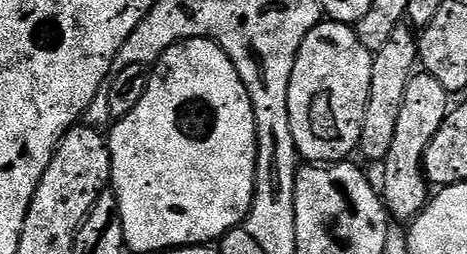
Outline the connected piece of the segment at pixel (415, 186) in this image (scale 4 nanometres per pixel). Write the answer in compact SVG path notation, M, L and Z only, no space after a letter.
M417 72L410 79L410 83L406 83L406 95L402 99L402 111L398 111L398 128L394 130L394 143L390 143L390 151L385 155L382 162L382 168L384 168L382 200L389 214L395 220L397 217L398 220L404 221L403 223L411 222L412 218L419 215L420 210L430 200L430 186L424 180L424 152L430 139L434 139L434 135L438 135L438 127L442 127L442 123L446 119L450 108L448 101L450 101L450 95L442 87L442 83L438 83L438 79L434 79L429 73Z

